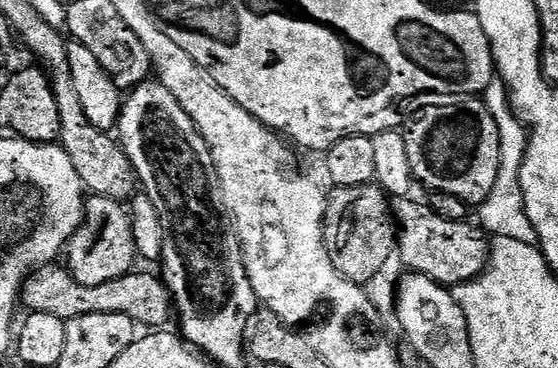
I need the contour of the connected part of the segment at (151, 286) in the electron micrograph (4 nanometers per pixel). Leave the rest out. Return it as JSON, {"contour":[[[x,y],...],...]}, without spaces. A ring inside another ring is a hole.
{"contour":[[[63,263],[42,264],[28,275],[22,289],[22,304],[28,312],[49,312],[65,322],[90,312],[124,312],[137,325],[148,330],[160,330],[174,316],[174,297],[171,288],[159,275],[133,270],[108,282],[87,284],[68,271]]]}

